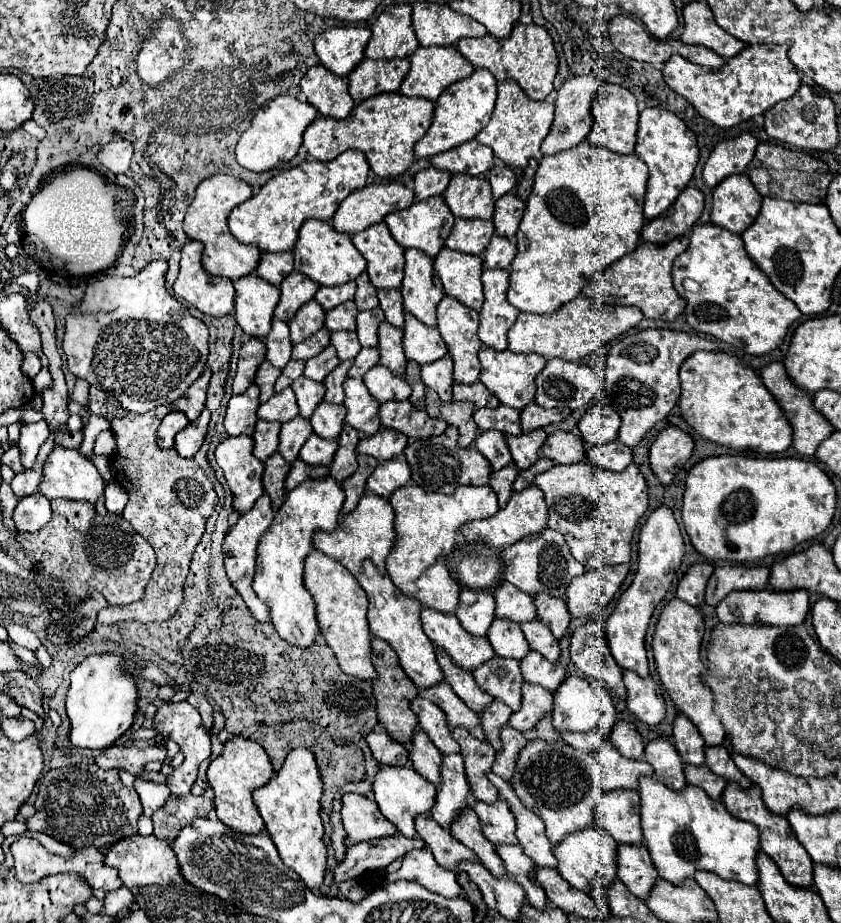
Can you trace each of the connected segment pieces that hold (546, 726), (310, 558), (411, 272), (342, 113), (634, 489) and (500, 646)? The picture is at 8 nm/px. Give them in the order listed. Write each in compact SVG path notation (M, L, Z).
M545 714L543 720L537 722L535 730L527 730L527 732L523 732L523 736L527 740L537 740L537 738L541 738L541 740L561 740L559 732L551 724L551 714Z
M313 548L305 558L305 588L311 592L317 610L317 622L323 638L333 650L345 674L373 680L377 672L371 664L371 632L367 624L367 596L359 582L333 558Z
M405 250L405 278L401 284L405 310L427 326L437 324L437 304L441 302L443 286L433 270L433 258L421 250Z
M321 64L307 70L305 78L301 80L301 92L307 96L307 102L329 118L347 118L355 108L347 86L347 78L335 76Z
M587 460L579 462L579 464L569 464L569 466L555 464L551 470L539 474L535 478L535 484L545 492L545 502L549 508L549 528L553 528L565 536L565 540L571 548L571 554L587 570L629 562L635 526L647 510L647 484L635 464L629 464L623 472L603 470L599 466L591 466L591 462L587 462Z
M495 618L487 632L487 638L489 638L495 654L501 658L521 660L523 654L529 652L529 644L517 622L507 622L505 618Z

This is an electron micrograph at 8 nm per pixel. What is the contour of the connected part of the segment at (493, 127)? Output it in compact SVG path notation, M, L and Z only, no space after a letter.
M515 80L499 82L497 86L497 104L491 114L489 124L475 136L479 144L485 144L493 150L493 154L503 160L511 168L525 168L531 158L541 160L541 142L545 134L549 132L549 126L553 122L553 108L555 108L555 96L551 94L545 100L531 100L521 90L521 86Z

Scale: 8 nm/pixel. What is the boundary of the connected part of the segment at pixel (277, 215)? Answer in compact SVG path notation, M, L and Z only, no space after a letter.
M345 150L335 160L319 162L307 160L299 166L287 168L273 176L259 194L251 196L243 204L231 210L229 228L231 234L243 242L253 244L263 252L287 252L297 242L299 226L309 220L331 220L339 204L357 188L363 188L369 178L369 162L361 150Z

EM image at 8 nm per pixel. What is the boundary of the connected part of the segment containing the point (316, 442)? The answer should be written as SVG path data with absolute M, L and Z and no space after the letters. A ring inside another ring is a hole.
M311 434L309 440L303 444L299 458L307 464L321 464L321 466L331 466L335 450L337 450L337 440L329 438L319 438L317 434Z

